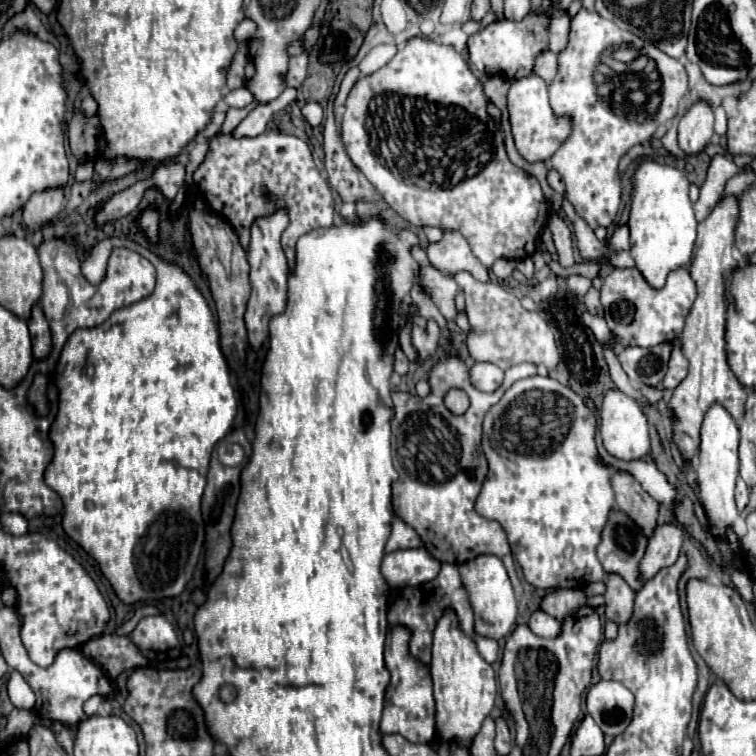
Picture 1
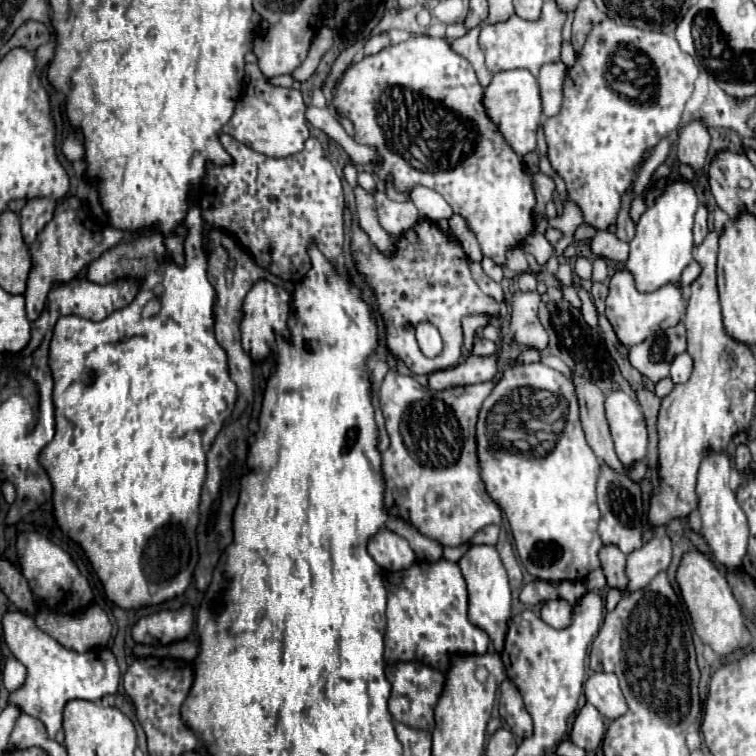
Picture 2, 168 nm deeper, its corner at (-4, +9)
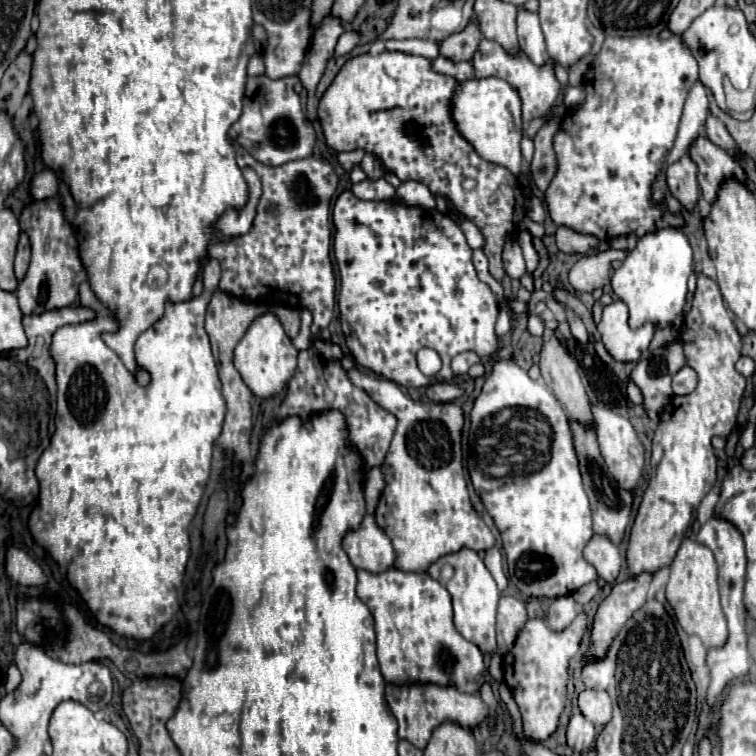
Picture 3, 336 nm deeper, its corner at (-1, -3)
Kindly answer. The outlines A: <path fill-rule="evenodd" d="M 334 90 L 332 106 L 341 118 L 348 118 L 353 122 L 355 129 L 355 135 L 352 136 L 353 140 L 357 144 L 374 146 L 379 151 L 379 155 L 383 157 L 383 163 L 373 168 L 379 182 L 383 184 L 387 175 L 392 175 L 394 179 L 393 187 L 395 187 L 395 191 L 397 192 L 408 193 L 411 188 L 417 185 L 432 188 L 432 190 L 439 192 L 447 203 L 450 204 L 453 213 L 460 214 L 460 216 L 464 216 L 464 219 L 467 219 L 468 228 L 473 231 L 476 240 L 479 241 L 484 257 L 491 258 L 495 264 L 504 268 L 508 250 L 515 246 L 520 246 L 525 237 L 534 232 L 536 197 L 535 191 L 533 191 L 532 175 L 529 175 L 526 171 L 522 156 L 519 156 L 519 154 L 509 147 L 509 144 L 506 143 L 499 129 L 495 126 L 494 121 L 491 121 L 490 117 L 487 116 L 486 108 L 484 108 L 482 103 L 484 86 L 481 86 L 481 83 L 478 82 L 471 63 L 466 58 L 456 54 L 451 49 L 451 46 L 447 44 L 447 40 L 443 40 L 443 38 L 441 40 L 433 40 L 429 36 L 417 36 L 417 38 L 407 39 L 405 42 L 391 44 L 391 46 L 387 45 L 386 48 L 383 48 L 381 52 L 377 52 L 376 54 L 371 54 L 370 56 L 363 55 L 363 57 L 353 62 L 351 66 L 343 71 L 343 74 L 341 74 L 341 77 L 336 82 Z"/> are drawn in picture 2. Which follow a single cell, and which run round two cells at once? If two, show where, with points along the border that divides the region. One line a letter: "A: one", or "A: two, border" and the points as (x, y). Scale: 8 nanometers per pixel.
A: one

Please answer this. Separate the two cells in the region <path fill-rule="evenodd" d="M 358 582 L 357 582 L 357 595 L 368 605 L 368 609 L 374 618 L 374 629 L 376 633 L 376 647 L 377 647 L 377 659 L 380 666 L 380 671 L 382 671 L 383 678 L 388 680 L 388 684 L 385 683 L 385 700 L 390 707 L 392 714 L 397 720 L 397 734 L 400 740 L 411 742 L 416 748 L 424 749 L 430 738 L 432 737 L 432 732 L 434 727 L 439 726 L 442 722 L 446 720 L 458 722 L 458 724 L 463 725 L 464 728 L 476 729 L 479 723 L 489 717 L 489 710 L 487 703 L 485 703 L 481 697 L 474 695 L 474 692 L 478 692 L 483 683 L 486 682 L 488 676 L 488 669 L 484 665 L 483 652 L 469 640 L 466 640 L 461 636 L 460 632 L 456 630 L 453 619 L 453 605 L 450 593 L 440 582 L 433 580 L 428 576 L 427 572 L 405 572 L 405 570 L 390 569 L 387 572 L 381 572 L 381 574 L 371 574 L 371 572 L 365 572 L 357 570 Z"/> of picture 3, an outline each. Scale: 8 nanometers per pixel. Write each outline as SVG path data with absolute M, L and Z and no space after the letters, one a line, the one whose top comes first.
M390 569L381 574L357 570L357 595L368 605L374 618L377 659L383 678L393 684L438 684L455 686L459 693L478 692L486 682L488 669L484 665L483 652L456 630L450 593L440 582L433 580L427 572L405 572Z
M385 683L385 700L397 720L397 734L400 740L411 742L416 748L424 749L434 727L446 720L458 722L464 728L476 729L479 723L489 717L487 703L473 694L459 693L455 686L438 684L393 684Z

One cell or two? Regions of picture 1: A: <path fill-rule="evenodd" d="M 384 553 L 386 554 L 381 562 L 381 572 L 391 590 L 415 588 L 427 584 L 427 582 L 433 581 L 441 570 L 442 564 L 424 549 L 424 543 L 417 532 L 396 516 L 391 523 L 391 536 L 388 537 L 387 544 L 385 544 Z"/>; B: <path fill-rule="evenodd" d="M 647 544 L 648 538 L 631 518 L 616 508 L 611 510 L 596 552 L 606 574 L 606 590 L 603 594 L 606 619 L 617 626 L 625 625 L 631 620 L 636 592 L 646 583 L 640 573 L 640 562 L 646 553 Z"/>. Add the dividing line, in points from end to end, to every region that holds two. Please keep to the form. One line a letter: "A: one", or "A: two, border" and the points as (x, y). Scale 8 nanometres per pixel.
A: two, border (423, 546), (401, 548), (386, 554)
B: two, border (606, 574), (618, 574), (635, 592)

